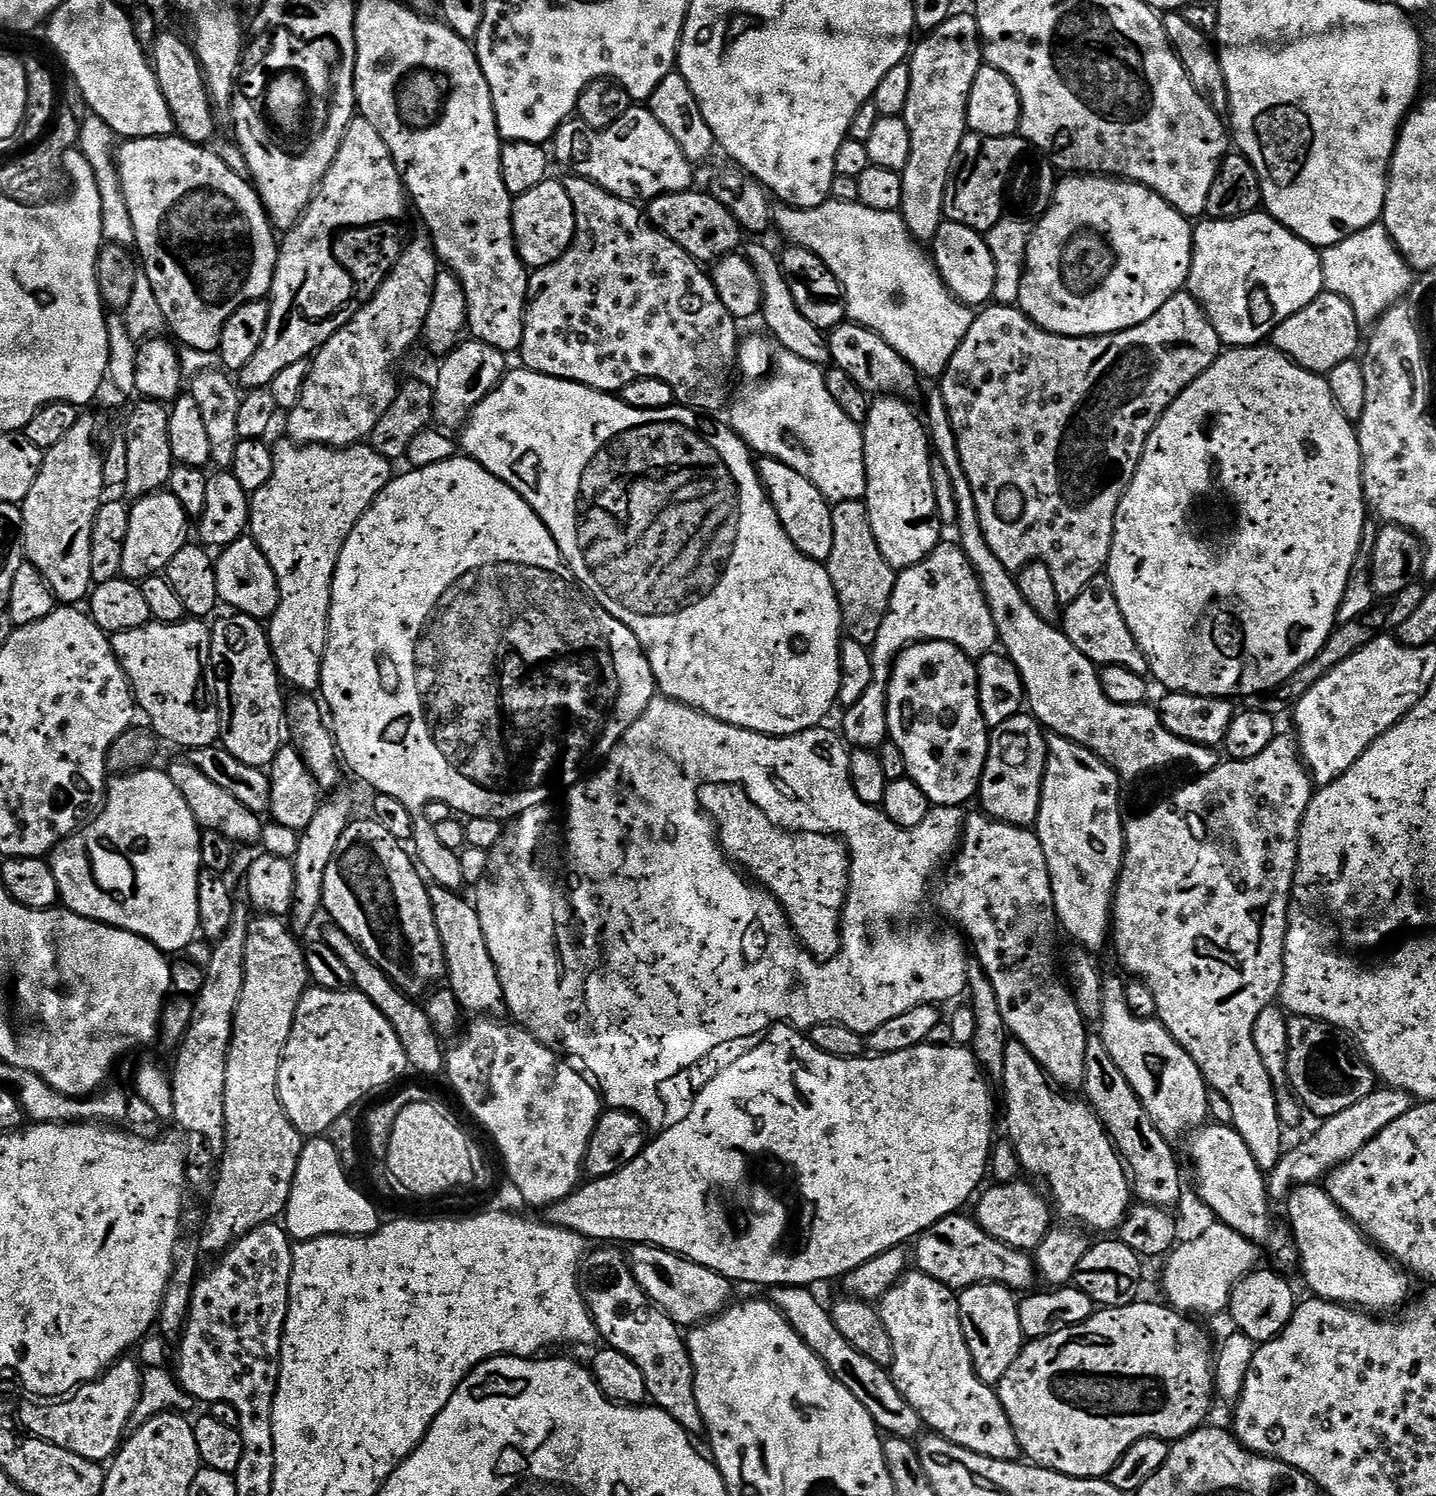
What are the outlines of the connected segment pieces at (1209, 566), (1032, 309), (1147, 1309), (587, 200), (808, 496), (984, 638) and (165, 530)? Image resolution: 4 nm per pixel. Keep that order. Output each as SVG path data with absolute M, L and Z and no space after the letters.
M1253 346L1251 348L1232 348L1221 351L1220 357L1206 369L1201 376L1178 399L1169 406L1162 414L1160 421L1154 426L1150 438L1144 447L1144 457L1138 462L1138 470L1118 506L1118 514L1114 522L1114 538L1110 546L1108 563L1106 565L1106 580L1112 585L1112 593L1118 602L1118 610L1122 610L1122 618L1126 618L1126 626L1130 626L1130 634L1138 642L1138 646L1148 659L1148 671L1151 679L1157 680L1170 692L1189 692L1199 696L1222 696L1225 698L1243 698L1255 692L1268 692L1274 686L1278 686L1294 670L1306 666L1310 658L1318 654L1318 650L1324 648L1324 643L1332 636L1332 629L1337 627L1336 615L1338 606L1342 602L1342 594L1346 590L1346 582L1350 578L1350 570L1356 561L1356 555L1360 553L1360 543L1366 523L1366 501L1364 499L1364 463L1360 457L1360 438L1353 421L1338 410L1334 398L1330 394L1330 386L1323 375L1315 372L1307 372L1302 366L1298 366L1290 358L1282 355L1277 348L1271 346Z
M1099 174L1069 175L1057 186L1053 196L1051 193L1050 203L1045 207L1043 216L1035 221L1032 237L1028 239L1028 255L1024 258L1024 276L1018 306L1038 327L1059 336L1108 336L1112 332L1121 332L1138 326L1146 322L1146 318L1153 316L1174 293L1187 285L1192 265L1193 231L1189 217L1182 215L1178 209L1170 206L1159 194L1144 184L1133 184L1131 180L1109 178Z
M1137 1302L1117 1308L1100 1308L1093 1311L1092 1317L1086 1322L1069 1328L1057 1328L1049 1336L1028 1340L1020 1349L1018 1358L1014 1358L1010 1370L1006 1370L1006 1374L1000 1380L998 1395L1006 1410L1006 1418L1010 1418L1010 1426L1014 1426L1014 1434L1020 1443L1021 1453L1037 1468L1054 1470L1058 1474L1066 1474L1079 1480L1099 1480L1107 1477L1108 1471L1118 1462L1118 1458L1122 1458L1122 1454L1126 1454L1126 1450L1134 1446L1134 1442L1151 1436L1157 1436L1158 1439L1169 1442L1181 1440L1183 1436L1189 1436L1207 1421L1204 1419L1212 1408L1212 1400L1214 1401L1213 1361L1209 1353L1208 1356L1204 1353L1204 1348L1200 1345L1200 1334L1188 1321L1191 1319L1185 1313L1177 1312L1167 1303L1159 1303Z
M572 174L569 177L569 180L563 181L563 185L566 194L570 194L570 202L576 211L576 233L572 239L572 247L564 251L562 258L558 258L550 266L535 269L528 277L528 306L524 310L524 333L518 353L519 359L524 359L521 360L523 367L538 374L581 384L595 392L609 394L623 393L624 388L639 379L660 379L673 388L673 397L677 405L699 410L704 414L716 414L712 412L718 411L724 403L727 405L733 399L732 375L736 376L738 372L737 356L742 340L740 336L736 337L738 321L732 317L730 310L726 310L726 306L722 306L722 298L718 298L718 290L714 290L711 275L694 257L686 254L682 246L678 246L673 240L666 238L666 234L658 231L649 222L647 215L641 209L640 212L636 209L637 205L633 201L610 194L605 188L584 176Z
M769 456L759 461L758 471L764 489L768 491L770 502L794 546L802 550L812 560L826 562L830 558L830 550L834 550L834 522L832 521L832 504L810 482L810 478L802 478L798 470L790 470L786 462L778 462Z
M941 542L936 549L922 562L903 569L896 577L894 594L890 594L890 606L886 618L882 618L882 626L878 630L878 638L871 646L872 665L874 666L874 682L866 689L866 694L854 702L854 706L843 709L844 732L842 736L853 749L866 748L878 750L882 745L889 743L888 735L888 680L892 677L892 663L897 656L912 644L921 644L927 640L950 642L958 646L967 656L979 658L997 647L998 637L996 623L992 617L990 606L984 597L984 587L980 584L978 574L960 549L959 543Z
M171 490L141 496L131 505L131 509L130 534L126 536L120 576L125 580L142 582L151 576L161 575L167 569L170 558L174 558L174 554L178 554L178 550L182 550L182 546L189 543L190 517Z

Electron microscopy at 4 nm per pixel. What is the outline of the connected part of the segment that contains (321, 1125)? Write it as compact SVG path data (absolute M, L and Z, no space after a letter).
M312 986L300 999L294 1026L286 1042L278 1070L278 1098L301 1136L320 1138L335 1120L349 1115L353 1111L352 1107L363 1096L370 1095L375 1088L384 1088L387 1084L394 1083L403 1072L408 1071L408 1059L402 1042L398 1042L398 1034L394 1034L390 1022L386 1022L370 998L355 990L335 992Z

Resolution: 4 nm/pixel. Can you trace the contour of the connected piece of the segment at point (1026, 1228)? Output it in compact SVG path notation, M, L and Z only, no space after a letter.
M993 1183L992 1188L985 1187L975 1201L977 1204L974 1219L990 1238L1011 1248L1019 1248L1022 1252L1031 1253L1042 1242L1042 1238L1046 1238L1046 1234L1053 1227L1054 1212L1049 1201L1043 1195L1040 1197L1031 1188L1031 1186L1033 1187L1031 1183L1028 1183L1029 1185L1020 1183Z

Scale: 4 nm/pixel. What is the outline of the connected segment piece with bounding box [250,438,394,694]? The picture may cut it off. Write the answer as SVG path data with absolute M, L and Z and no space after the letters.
M281 438L272 448L272 457L274 474L270 474L270 482L266 482L262 490L250 496L250 535L262 554L266 554L280 587L278 610L267 625L268 641L272 643L276 668L285 685L293 684L301 693L312 694L320 687L324 652L328 649L332 578L336 575L342 546L374 498L392 480L394 464L381 452L375 452L368 442L352 444L348 448L328 448L325 444L298 444L295 440Z

